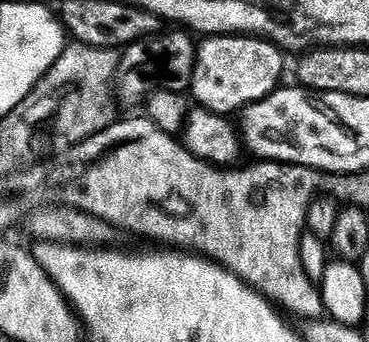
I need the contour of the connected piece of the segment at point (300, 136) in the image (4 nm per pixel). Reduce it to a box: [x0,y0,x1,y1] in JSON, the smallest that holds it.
[239,87,349,175]

